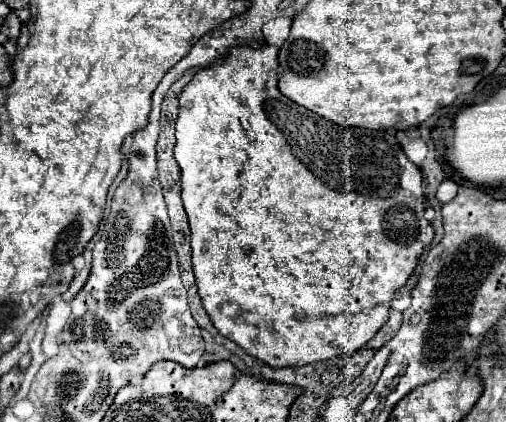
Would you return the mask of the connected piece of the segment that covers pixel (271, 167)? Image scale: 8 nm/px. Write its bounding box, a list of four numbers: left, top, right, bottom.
[174,43,434,367]

